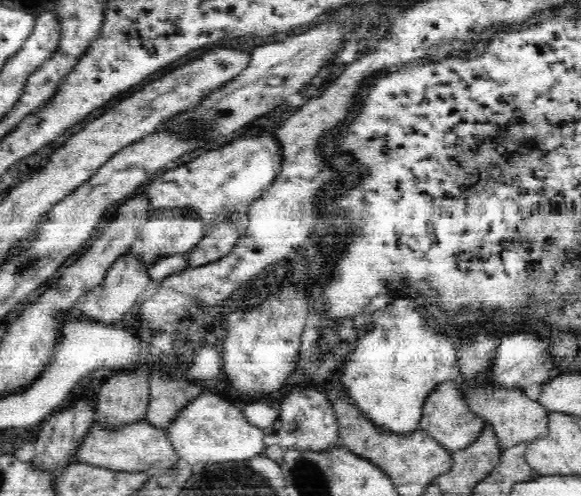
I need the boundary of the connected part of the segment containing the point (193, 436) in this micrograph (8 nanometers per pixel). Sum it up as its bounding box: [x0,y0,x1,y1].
[166,387,265,465]

